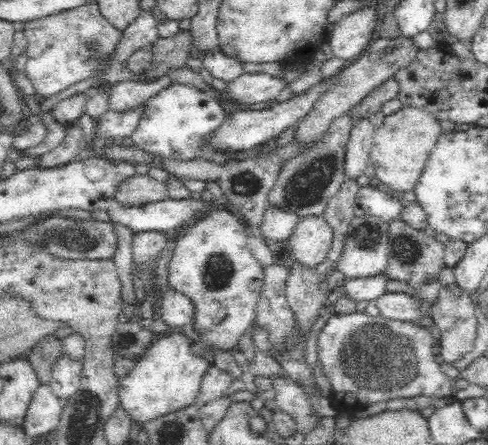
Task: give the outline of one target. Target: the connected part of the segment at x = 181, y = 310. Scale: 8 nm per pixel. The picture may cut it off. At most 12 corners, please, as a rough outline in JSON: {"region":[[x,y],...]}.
{"region":[[173,288],[164,293],[163,320],[174,330],[193,323],[195,302]]}

